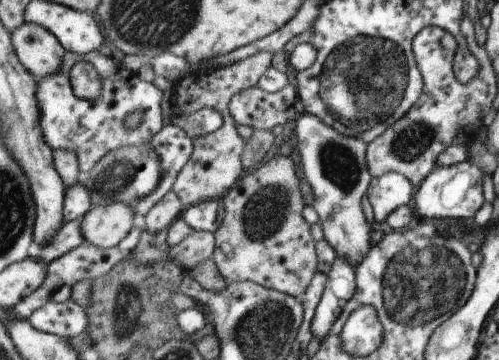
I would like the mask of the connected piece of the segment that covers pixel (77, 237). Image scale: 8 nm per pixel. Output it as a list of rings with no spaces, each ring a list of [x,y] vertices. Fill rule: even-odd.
[[[76,218],[76,220],[66,223],[66,226],[56,234],[56,238],[50,244],[40,247],[40,257],[46,264],[49,265],[53,260],[78,248],[85,241],[82,220],[84,218]]]

